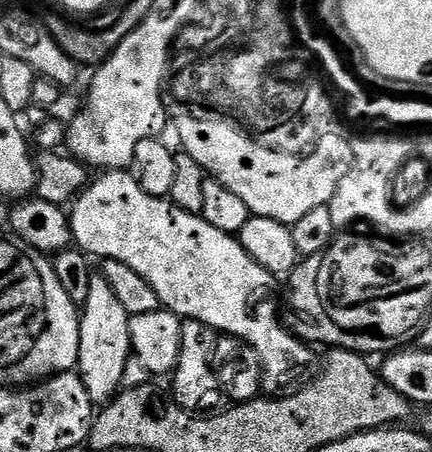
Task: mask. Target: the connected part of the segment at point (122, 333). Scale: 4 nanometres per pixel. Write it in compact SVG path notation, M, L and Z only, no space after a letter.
M94 276L92 287L88 287L88 303L80 307L80 347L76 369L95 403L111 400L123 384L121 381L126 373L126 364L131 364L132 361L130 319L130 313L124 311L120 299L116 299L116 294L112 287L108 287L105 277Z

